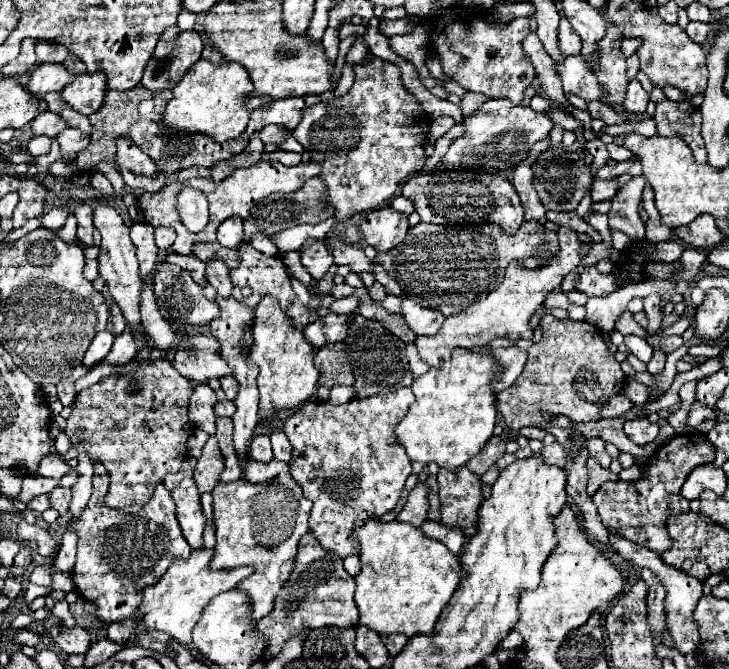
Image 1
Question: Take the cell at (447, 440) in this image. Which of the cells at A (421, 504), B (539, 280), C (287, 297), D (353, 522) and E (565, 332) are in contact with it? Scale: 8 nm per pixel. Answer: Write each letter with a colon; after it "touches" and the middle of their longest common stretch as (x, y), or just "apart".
A: apart
B: touches (453, 350)
C: apart
D: touches (400, 421)
E: touches (496, 405)

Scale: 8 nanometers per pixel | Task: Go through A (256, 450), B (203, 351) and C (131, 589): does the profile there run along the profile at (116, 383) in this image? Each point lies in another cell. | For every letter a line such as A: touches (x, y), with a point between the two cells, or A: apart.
A: apart
B: touches (178, 371)
C: touches (121, 510)

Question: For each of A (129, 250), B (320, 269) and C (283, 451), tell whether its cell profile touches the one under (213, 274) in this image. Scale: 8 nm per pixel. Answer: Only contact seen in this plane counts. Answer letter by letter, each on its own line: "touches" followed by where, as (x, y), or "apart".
A: apart
B: apart
C: apart

